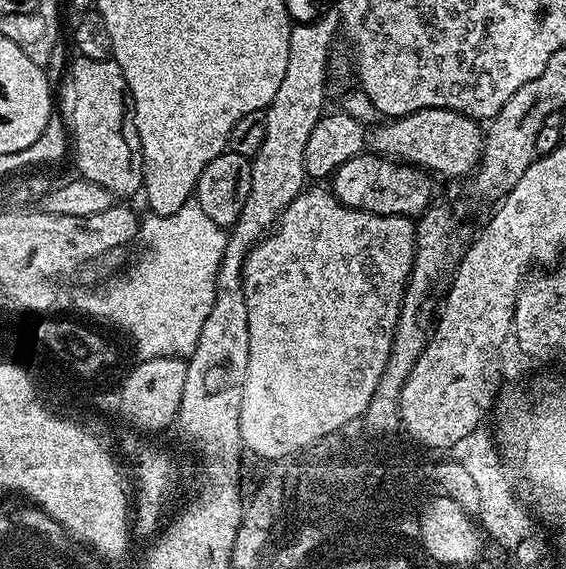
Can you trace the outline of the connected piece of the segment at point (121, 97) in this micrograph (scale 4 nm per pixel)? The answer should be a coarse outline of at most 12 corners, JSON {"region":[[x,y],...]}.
{"region":[[70,59],[71,156],[114,198],[142,191],[133,100],[113,59]]}

